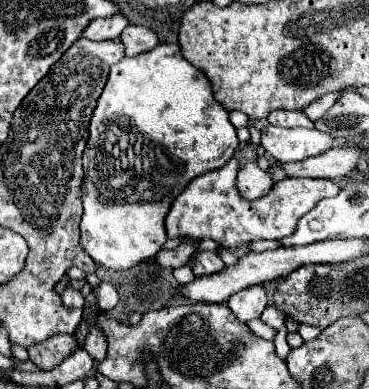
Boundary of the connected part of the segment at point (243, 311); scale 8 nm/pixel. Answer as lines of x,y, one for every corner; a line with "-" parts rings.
260,284
250,286
250,288
242,290
242,292
236,292
228,300
228,306
230,306
230,310
234,312
234,316
240,322
248,322
252,318
260,318
262,310
266,308
266,290

